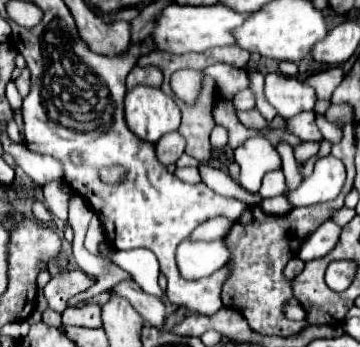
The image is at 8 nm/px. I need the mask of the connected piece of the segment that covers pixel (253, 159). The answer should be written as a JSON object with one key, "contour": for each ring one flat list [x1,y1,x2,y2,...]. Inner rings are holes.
{"contour":[[265,136,249,138,239,148,235,148,235,162,241,166,239,184,253,194,259,192,261,178,267,172,281,168,281,158]]}

